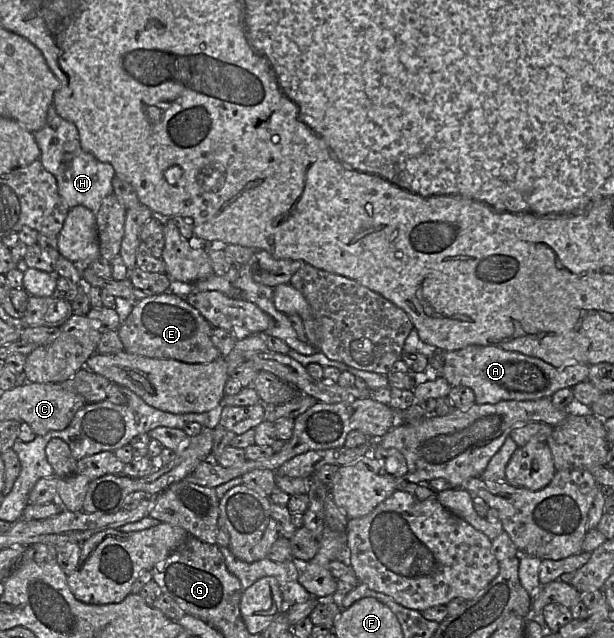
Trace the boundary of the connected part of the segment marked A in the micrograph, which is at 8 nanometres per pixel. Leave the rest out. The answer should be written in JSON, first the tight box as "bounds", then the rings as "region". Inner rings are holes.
{"bounds":[439,345,590,404],"region":[[[469,345],[455,351],[439,351],[444,358],[441,377],[452,386],[465,386],[473,390],[475,403],[496,404],[500,401],[538,400],[551,397],[556,391],[588,379],[590,366],[567,363],[555,367],[544,360],[517,351],[496,346]]]}

